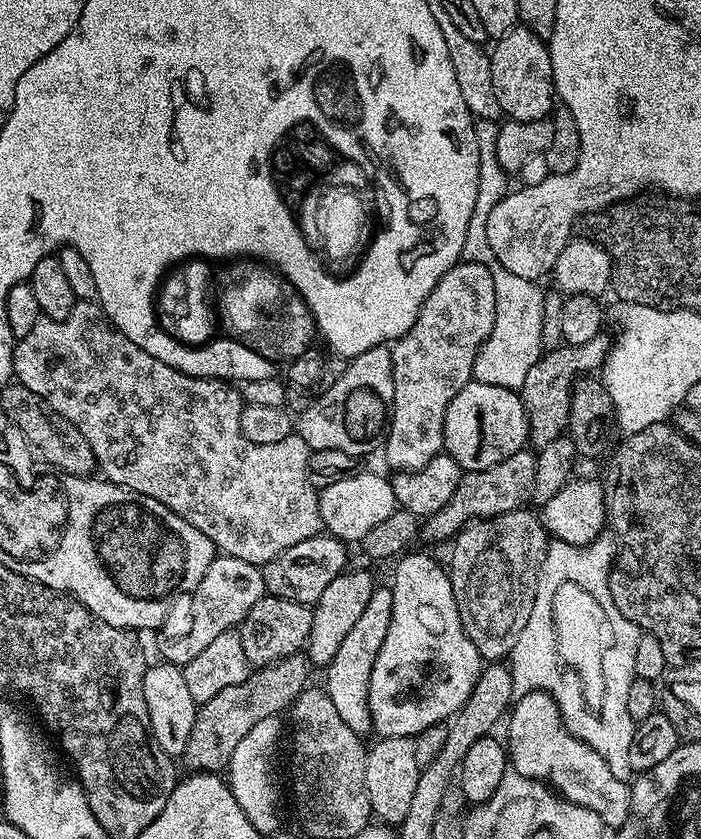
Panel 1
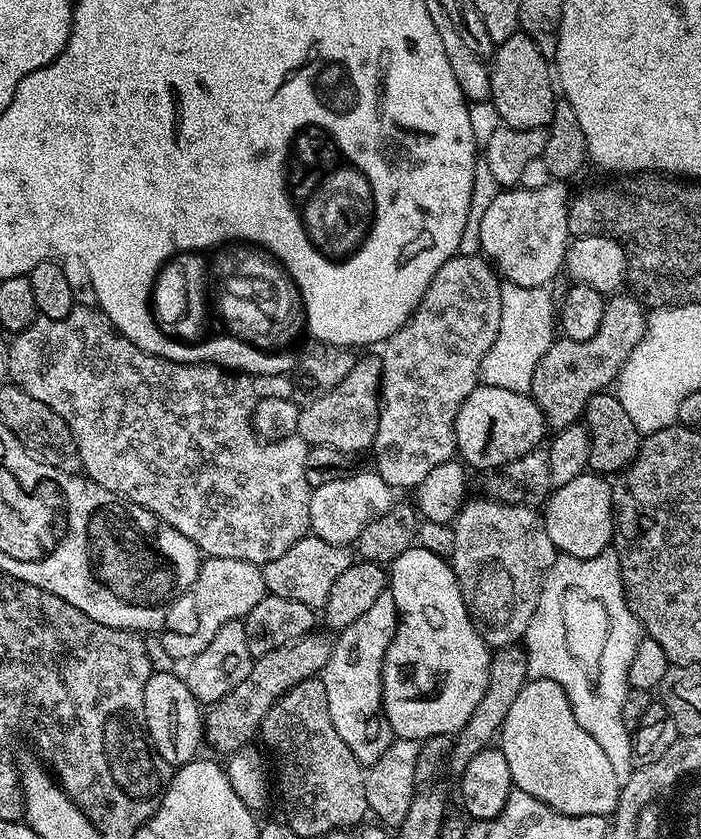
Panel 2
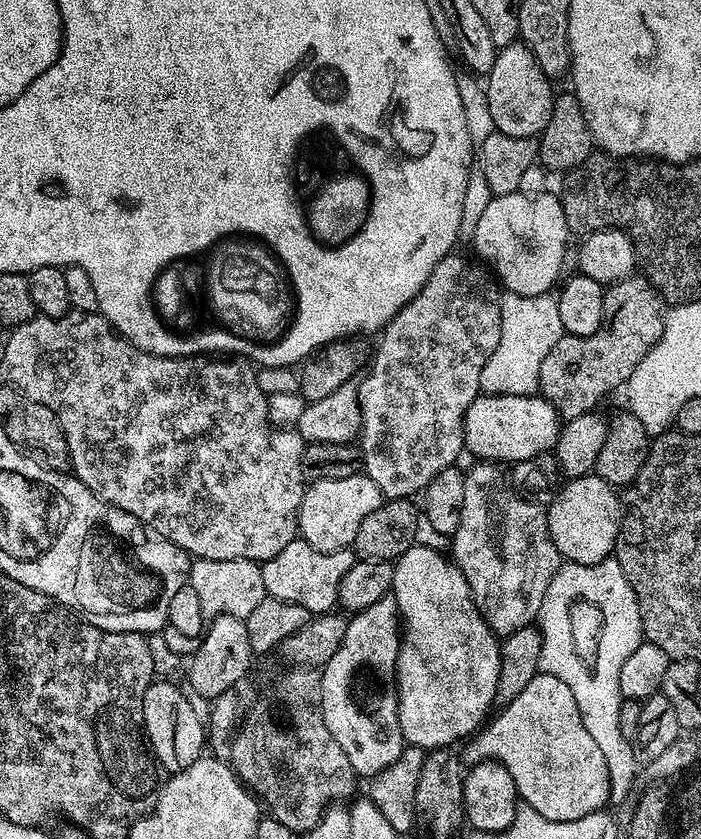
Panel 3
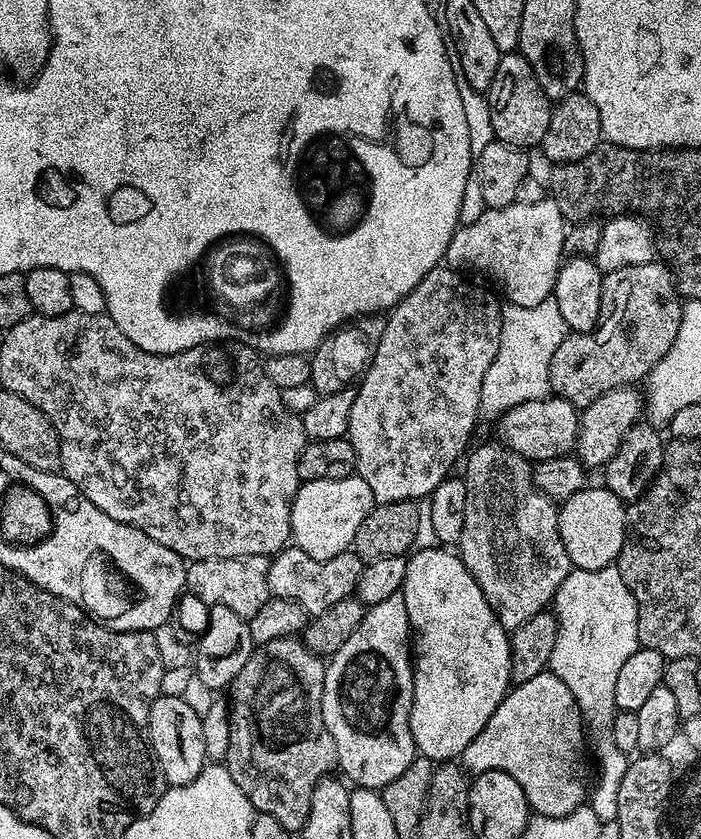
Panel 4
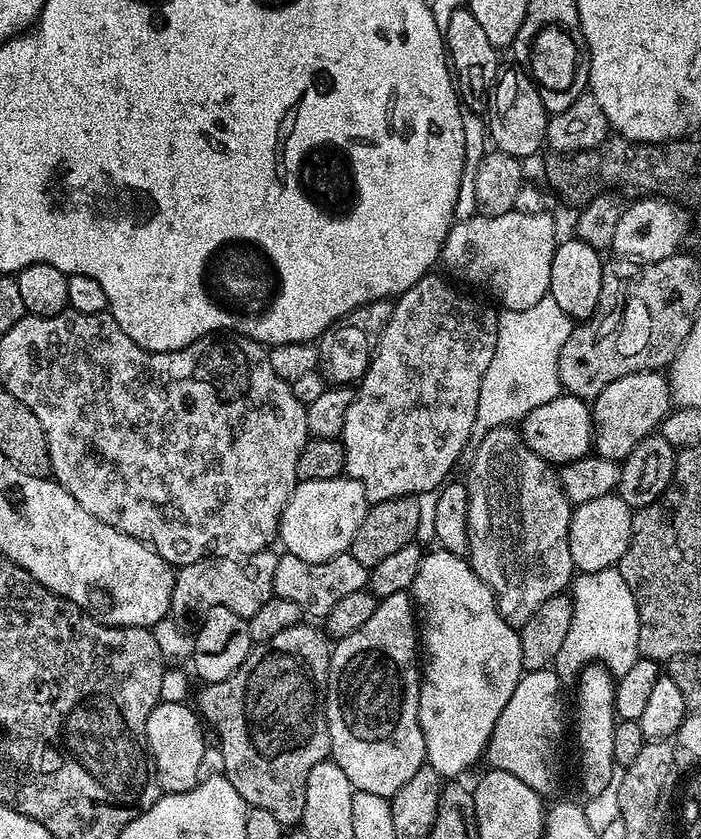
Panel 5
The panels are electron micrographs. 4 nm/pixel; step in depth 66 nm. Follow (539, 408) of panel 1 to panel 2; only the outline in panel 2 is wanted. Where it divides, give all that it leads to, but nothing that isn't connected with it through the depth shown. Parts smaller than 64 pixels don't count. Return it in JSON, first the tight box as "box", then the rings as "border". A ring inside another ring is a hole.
{"box":[530,294,646,430],"border":[[[616,294],[605,303],[602,326],[598,334],[585,340],[553,339],[552,345],[542,354],[534,369],[534,382],[530,393],[540,407],[545,425],[552,430],[563,430],[583,417],[584,408],[600,392],[611,389],[616,383],[626,358],[644,337],[646,308],[635,295]]]}

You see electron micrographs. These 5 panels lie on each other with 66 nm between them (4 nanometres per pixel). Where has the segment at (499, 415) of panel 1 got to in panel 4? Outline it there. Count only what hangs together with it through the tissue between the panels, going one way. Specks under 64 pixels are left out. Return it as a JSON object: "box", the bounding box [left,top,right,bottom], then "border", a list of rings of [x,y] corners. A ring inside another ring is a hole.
{"box":[496,394,580,462],"border":[[[549,394],[543,400],[534,402],[522,402],[522,406],[514,406],[506,411],[496,421],[496,432],[499,443],[505,444],[507,448],[514,450],[519,456],[529,462],[539,462],[569,455],[576,445],[576,434],[580,425],[578,409],[570,402],[566,402],[560,396]]]}

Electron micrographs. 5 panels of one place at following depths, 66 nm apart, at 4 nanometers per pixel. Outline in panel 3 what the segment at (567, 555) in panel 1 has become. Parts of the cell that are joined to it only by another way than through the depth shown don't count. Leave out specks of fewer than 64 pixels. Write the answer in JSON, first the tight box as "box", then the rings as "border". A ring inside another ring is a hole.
{"box":[538,558,645,757],"border":[[[614,558],[604,559],[596,565],[561,563],[554,578],[550,578],[550,586],[546,586],[546,595],[542,598],[538,617],[538,627],[542,638],[540,672],[560,678],[570,686],[575,701],[580,704],[582,722],[585,723],[586,730],[596,742],[603,746],[612,744],[610,752],[613,757],[631,757],[633,741],[622,738],[622,730],[618,726],[618,714],[622,703],[619,678],[622,664],[645,641],[645,638],[638,598],[620,563]],[[578,600],[596,604],[604,616],[604,628],[600,632],[600,641],[594,657],[596,669],[593,672],[576,652],[570,634],[570,612],[572,605]]]}

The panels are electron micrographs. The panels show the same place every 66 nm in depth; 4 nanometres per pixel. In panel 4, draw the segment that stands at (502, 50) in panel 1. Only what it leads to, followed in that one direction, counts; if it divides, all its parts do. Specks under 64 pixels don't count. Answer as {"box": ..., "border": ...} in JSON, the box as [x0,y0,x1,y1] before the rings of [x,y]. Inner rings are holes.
{"box":[486,51,554,150],"border":[[[519,51],[501,55],[498,70],[494,70],[494,82],[490,82],[486,95],[495,139],[525,150],[540,145],[546,134],[546,126],[550,126],[554,104],[542,90],[530,62],[526,62]]]}

